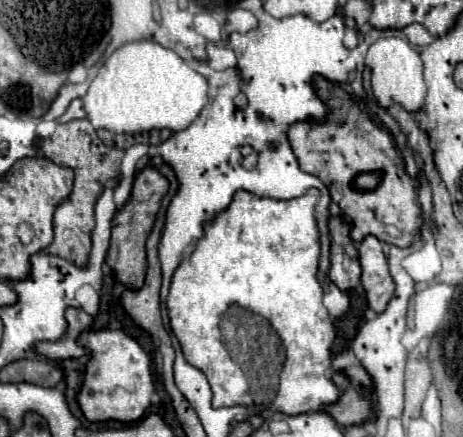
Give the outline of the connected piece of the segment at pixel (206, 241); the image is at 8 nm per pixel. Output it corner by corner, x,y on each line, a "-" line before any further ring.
310,189
306,195
288,201
260,199
248,191
238,191
232,203
204,225
204,237
200,239
196,251
174,271
170,295
166,300
170,327
182,347
184,359
206,375
212,387
214,407
246,405
248,389
244,389
244,373
240,367
236,367
236,363
232,363
228,351
220,343
220,317
232,303
240,303
240,307
248,307
250,311
260,311
260,315
264,315
264,319
268,319
272,327
280,331
280,339
284,339
284,347
288,347
288,359
284,361
282,371
282,397
278,397
280,413
312,413
318,411
320,405
336,403
340,395
338,387
326,377
330,367
330,347
336,333
330,313
322,303
324,291
316,279
320,235
314,217
314,205
318,197
318,189

